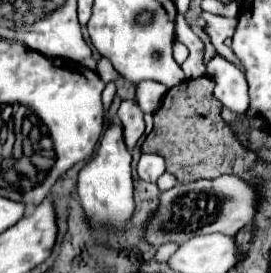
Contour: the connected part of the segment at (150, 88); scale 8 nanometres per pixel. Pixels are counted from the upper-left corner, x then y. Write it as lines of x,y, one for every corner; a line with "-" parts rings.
143,80
143,82
135,84
135,102
141,106
143,112
153,114
161,106
161,100
163,100
165,92
167,92
167,88
163,84

